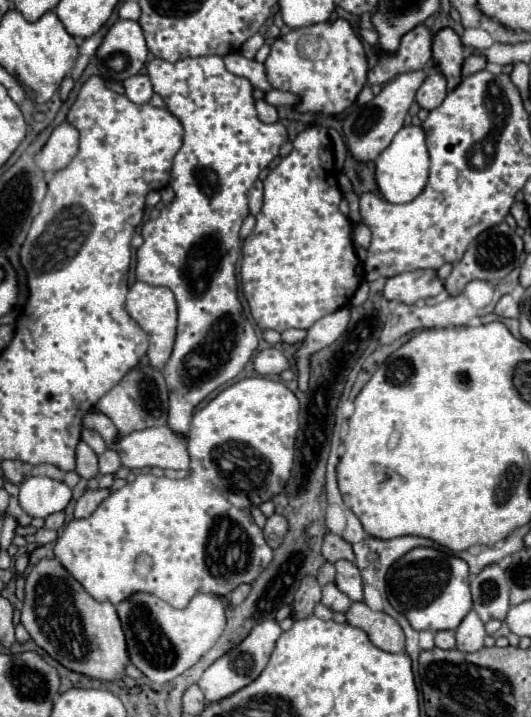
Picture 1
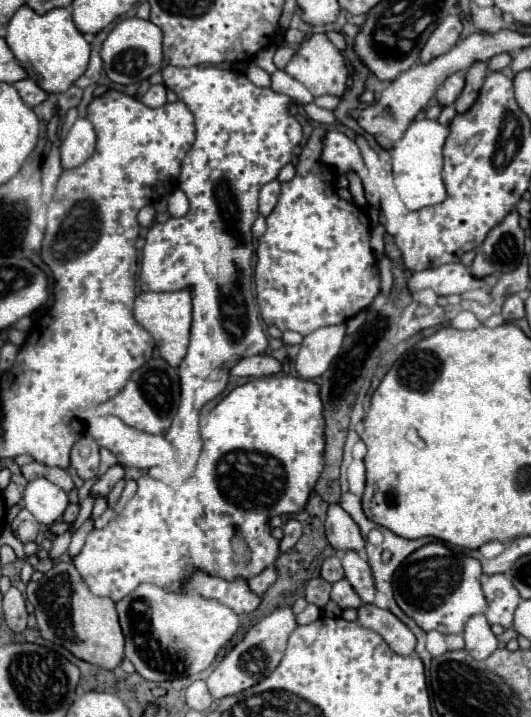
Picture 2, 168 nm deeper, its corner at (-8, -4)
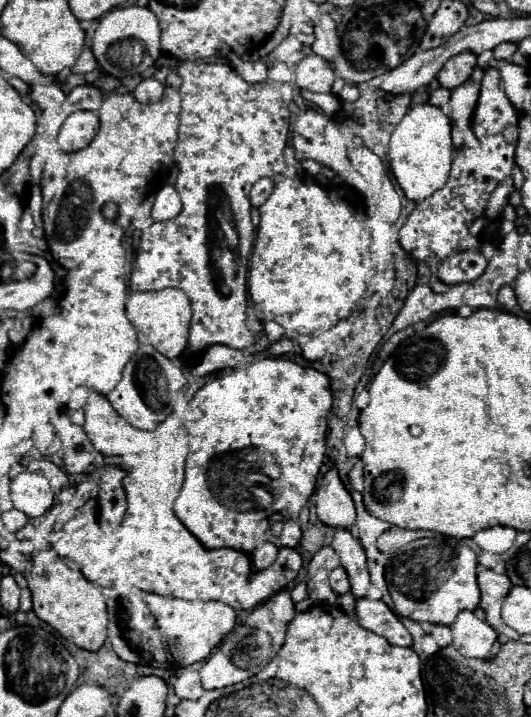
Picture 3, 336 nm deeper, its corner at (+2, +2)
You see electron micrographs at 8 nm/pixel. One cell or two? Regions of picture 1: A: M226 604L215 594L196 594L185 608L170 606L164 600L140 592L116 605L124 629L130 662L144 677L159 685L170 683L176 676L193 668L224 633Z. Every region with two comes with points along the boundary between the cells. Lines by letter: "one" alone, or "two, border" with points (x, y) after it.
A: one

